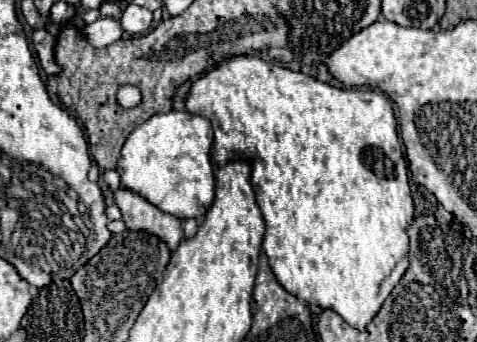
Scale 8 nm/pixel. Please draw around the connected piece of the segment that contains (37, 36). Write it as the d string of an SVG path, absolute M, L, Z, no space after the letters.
M35 30L33 32L33 46L35 46L35 52L39 56L39 62L41 62L43 70L49 76L57 76L57 74L63 72L63 68L59 68L59 64L53 58L55 36L51 36L51 32L47 32L47 30Z

